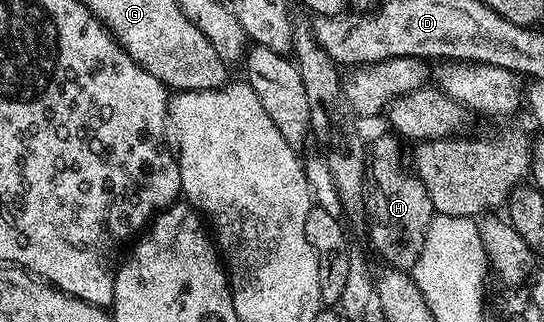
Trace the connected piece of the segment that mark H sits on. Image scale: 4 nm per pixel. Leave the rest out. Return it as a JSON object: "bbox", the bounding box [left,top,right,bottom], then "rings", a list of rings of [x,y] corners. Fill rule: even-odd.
{"bbox":[364,132,435,270],"rings":[[[390,132],[369,145],[369,165],[365,177],[364,208],[370,242],[391,269],[407,270],[421,254],[430,220],[435,217],[433,202],[425,186],[407,167],[402,168],[401,141]]]}

